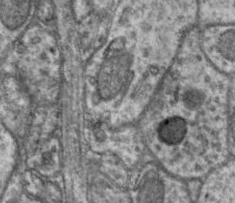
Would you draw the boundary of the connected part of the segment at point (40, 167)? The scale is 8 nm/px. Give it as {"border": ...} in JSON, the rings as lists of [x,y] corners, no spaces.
{"border":[[[52,135],[26,158],[27,169],[42,178],[54,178],[61,171],[61,151],[59,137]]]}

